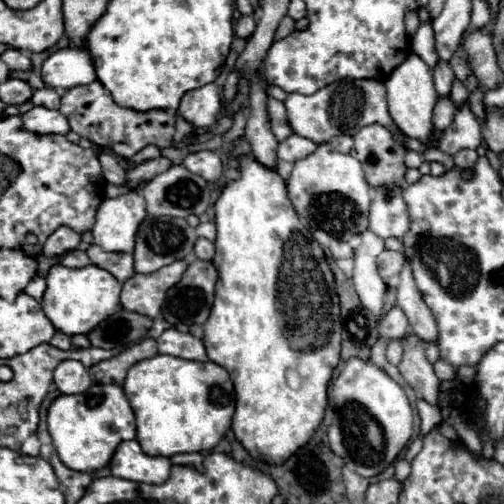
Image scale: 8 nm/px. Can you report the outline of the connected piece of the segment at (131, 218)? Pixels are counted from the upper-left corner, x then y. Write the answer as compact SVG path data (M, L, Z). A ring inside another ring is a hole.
M136 190L116 198L104 198L98 206L92 228L94 244L108 252L132 252L134 236L144 216L144 198Z

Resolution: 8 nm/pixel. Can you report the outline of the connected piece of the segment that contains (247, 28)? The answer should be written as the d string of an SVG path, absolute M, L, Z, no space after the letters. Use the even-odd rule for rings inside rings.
M240 16L236 26L234 26L234 32L236 32L238 38L250 38L254 28L256 28L256 22L254 22L252 16Z

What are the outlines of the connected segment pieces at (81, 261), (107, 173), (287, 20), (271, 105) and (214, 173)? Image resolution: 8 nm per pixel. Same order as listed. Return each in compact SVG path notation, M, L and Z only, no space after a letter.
M70 250L70 252L64 254L62 264L68 266L68 268L82 268L82 266L88 266L90 264L90 258L82 250Z
M100 154L100 162L102 162L102 170L104 170L104 180L108 184L116 184L116 186L124 186L126 184L126 170L120 166L118 158L114 154Z
M284 16L282 22L280 22L280 26L278 26L278 30L276 30L276 34L274 34L274 40L282 40L290 32L294 32L294 20L290 16Z
M270 98L268 100L268 114L270 114L270 124L272 124L272 132L274 132L276 140L278 142L286 140L292 134L292 128L290 128L288 118L286 118L286 106L284 106L284 102Z
M210 150L190 152L184 158L184 166L192 174L198 174L198 176L206 178L208 182L216 182L222 176L222 160L220 160L218 152L210 152Z

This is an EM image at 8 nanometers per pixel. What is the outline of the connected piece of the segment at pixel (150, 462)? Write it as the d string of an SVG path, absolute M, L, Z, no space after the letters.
M136 440L122 442L110 460L112 476L146 484L166 482L170 476L170 468L172 464L168 458L144 454Z

